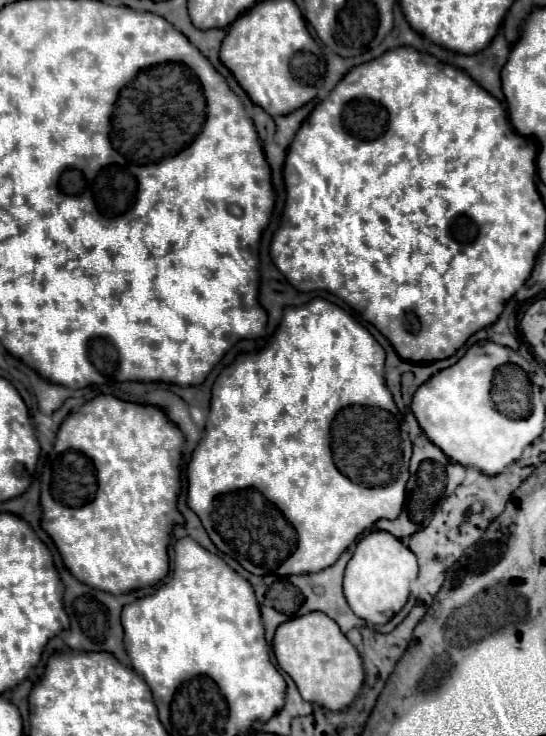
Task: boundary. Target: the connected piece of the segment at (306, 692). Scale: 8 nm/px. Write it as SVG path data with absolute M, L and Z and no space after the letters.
M311 612L281 624L273 638L273 650L277 664L295 680L303 700L341 710L353 702L363 686L365 672L355 646L345 638L337 622L323 612Z

